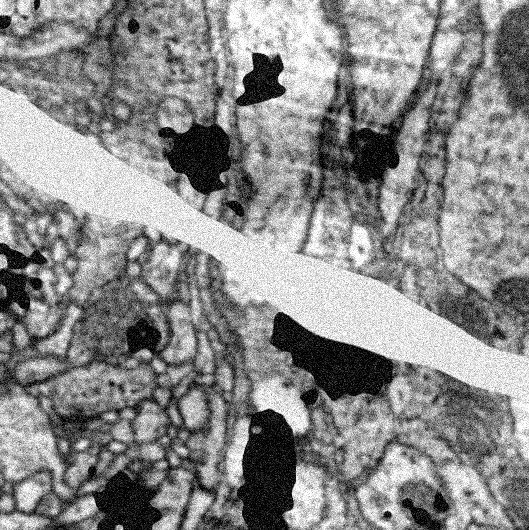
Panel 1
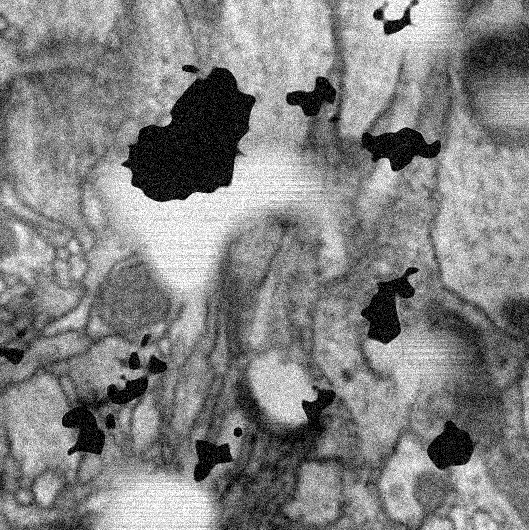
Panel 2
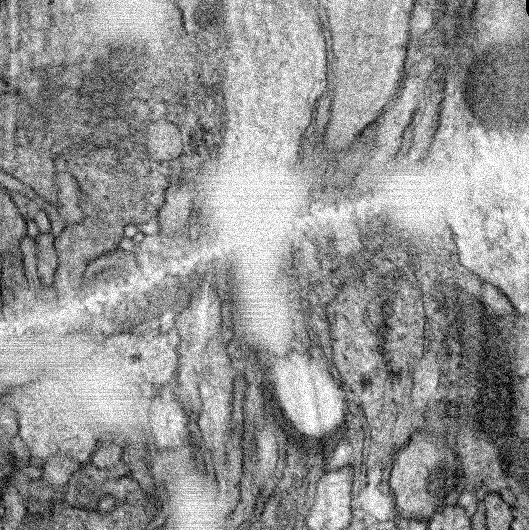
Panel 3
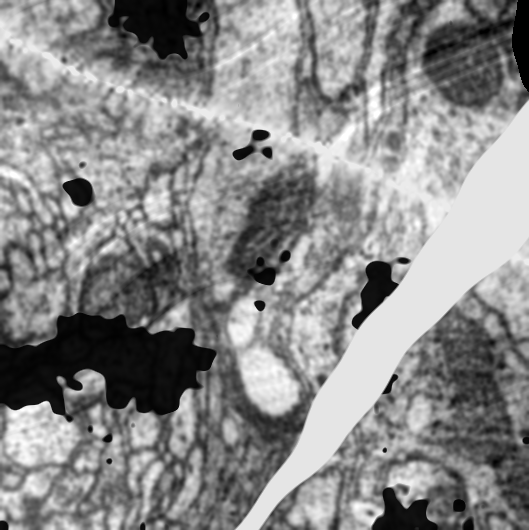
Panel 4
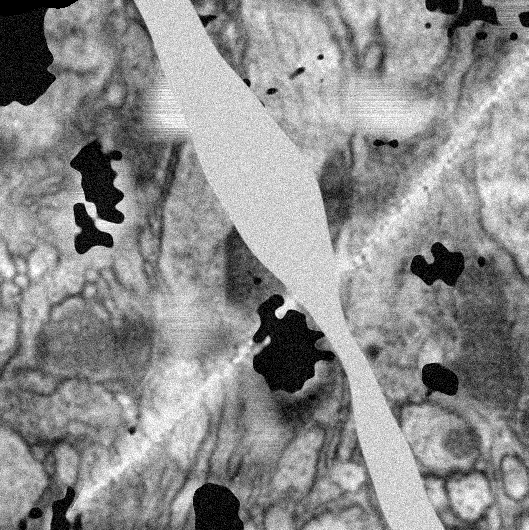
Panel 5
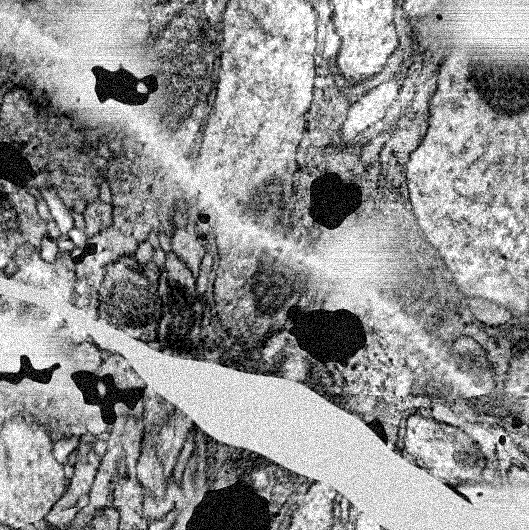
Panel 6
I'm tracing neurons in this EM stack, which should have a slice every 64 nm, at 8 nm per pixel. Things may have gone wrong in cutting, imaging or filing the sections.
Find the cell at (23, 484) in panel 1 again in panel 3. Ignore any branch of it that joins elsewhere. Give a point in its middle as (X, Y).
(57, 471)

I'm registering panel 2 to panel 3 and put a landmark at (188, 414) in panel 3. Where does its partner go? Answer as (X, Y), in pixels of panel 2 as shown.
(164, 418)

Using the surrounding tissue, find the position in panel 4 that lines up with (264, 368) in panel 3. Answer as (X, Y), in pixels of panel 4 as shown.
(228, 359)

